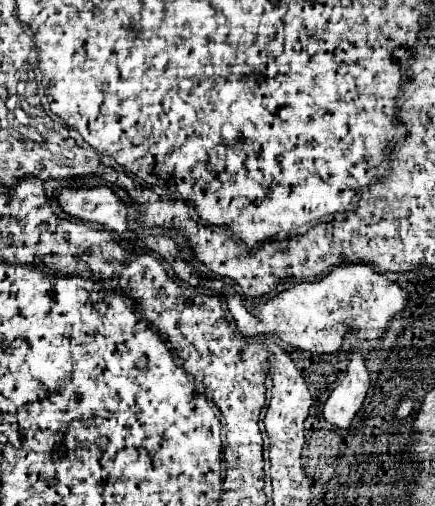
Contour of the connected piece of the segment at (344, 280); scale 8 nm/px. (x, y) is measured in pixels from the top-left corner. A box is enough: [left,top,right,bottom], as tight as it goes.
[231,265,409,355]

